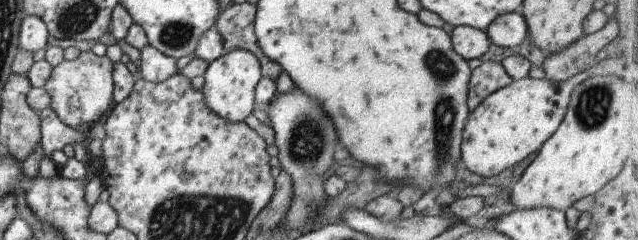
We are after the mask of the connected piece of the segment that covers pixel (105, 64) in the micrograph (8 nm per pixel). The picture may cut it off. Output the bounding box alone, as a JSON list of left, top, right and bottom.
[43,50,114,128]

